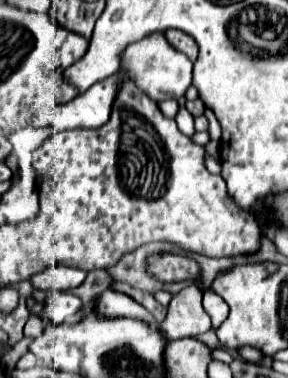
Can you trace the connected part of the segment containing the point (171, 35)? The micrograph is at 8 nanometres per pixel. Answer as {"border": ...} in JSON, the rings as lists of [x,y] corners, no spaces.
{"border":[[[166,30],[164,36],[166,36],[166,40],[170,42],[170,46],[174,46],[178,52],[186,54],[192,62],[196,60],[196,56],[198,56],[198,52],[196,52],[196,42],[194,42],[186,32],[182,32],[182,30]]]}

